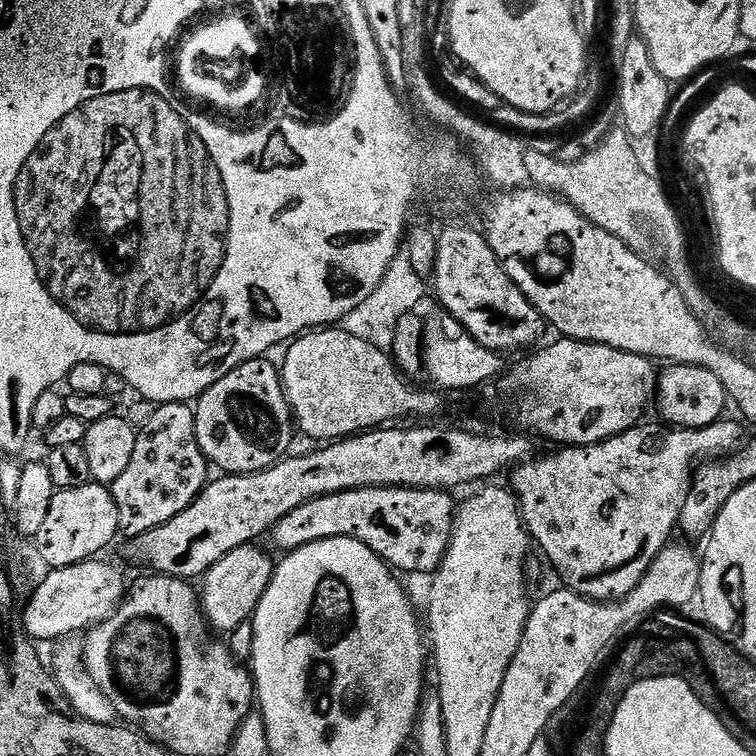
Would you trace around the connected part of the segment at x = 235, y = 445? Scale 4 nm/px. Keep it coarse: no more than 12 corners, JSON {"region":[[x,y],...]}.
{"region":[[240,364],[195,401],[196,437],[224,474],[289,455],[281,373]]}

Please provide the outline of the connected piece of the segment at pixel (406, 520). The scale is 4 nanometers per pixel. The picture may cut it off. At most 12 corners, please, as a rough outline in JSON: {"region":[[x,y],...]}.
{"region":[[355,488],[276,523],[280,554],[362,542],[397,573],[435,573],[457,501],[438,488]]}

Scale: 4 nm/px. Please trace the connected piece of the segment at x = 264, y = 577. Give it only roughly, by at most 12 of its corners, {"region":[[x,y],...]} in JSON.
{"region":[[255,543],[202,577],[204,619],[220,634],[256,615],[276,564]]}

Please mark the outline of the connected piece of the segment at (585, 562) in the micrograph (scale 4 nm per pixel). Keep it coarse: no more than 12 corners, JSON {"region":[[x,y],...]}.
{"region":[[729,418],[511,469],[567,587],[619,602],[677,531]]}

